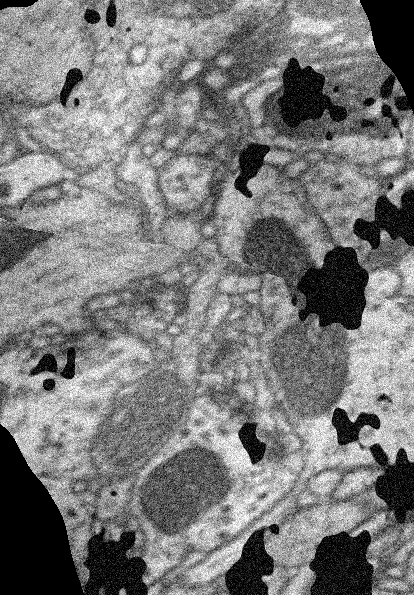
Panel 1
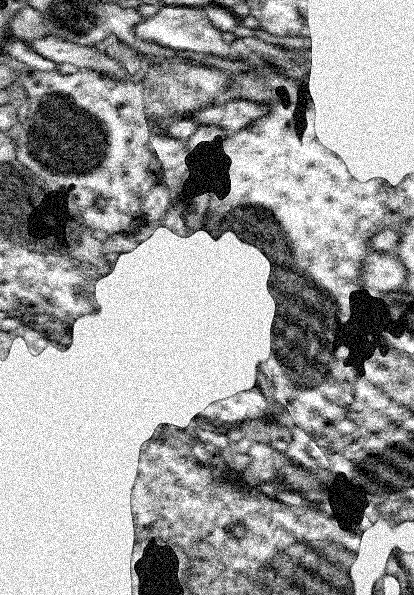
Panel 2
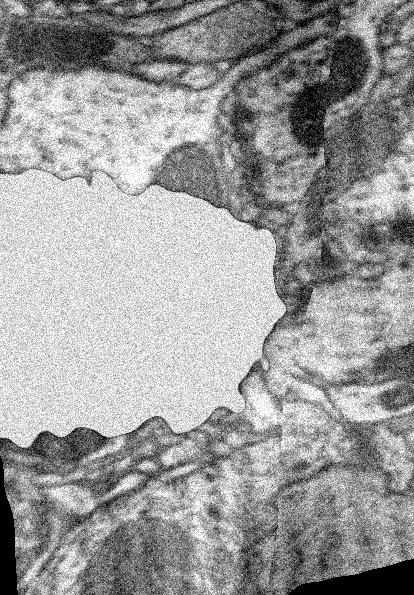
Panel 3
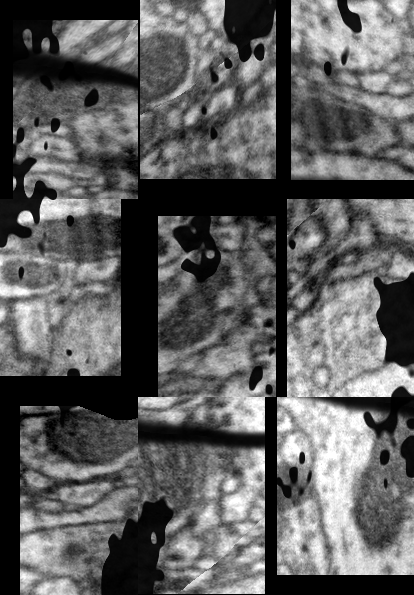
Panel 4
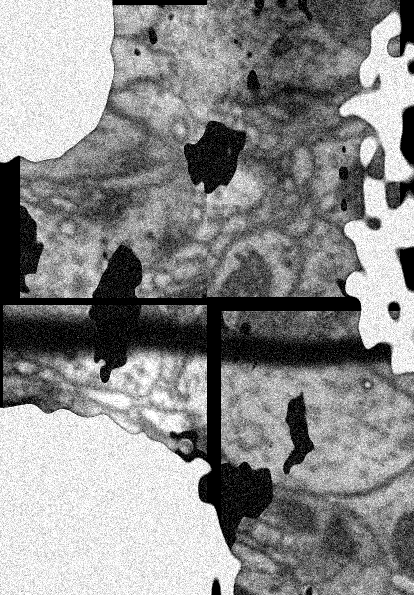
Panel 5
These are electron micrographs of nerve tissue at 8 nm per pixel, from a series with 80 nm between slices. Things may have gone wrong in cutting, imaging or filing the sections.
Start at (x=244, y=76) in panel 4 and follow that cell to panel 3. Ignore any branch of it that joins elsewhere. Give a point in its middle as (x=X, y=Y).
(x=174, y=455)

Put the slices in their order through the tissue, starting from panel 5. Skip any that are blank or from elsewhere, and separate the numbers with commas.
5, 2, 1, 3, 4

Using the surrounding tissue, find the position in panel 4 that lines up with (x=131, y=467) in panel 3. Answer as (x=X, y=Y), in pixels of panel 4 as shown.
(x=223, y=83)

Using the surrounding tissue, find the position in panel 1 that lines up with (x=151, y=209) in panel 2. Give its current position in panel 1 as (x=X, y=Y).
(x=252, y=413)

